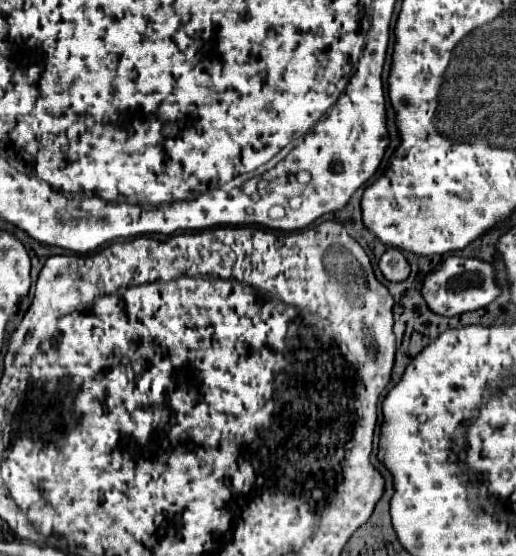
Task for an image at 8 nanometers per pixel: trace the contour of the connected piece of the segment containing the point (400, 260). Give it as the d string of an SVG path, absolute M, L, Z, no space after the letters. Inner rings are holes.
M388 248L382 256L380 256L380 262L378 262L382 274L386 280L390 282L402 282L408 278L410 274L410 264L408 260L404 258L402 252L398 252L398 248Z

